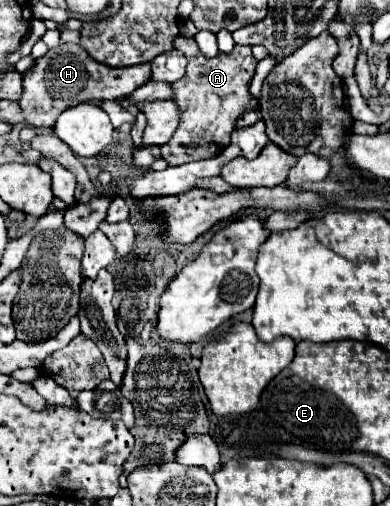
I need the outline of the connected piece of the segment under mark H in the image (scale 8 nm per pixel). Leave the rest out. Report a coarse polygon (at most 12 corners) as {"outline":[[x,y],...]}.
{"outline":[[75,44],[23,74],[25,122],[51,128],[77,102],[123,100],[149,66],[109,68]]}

